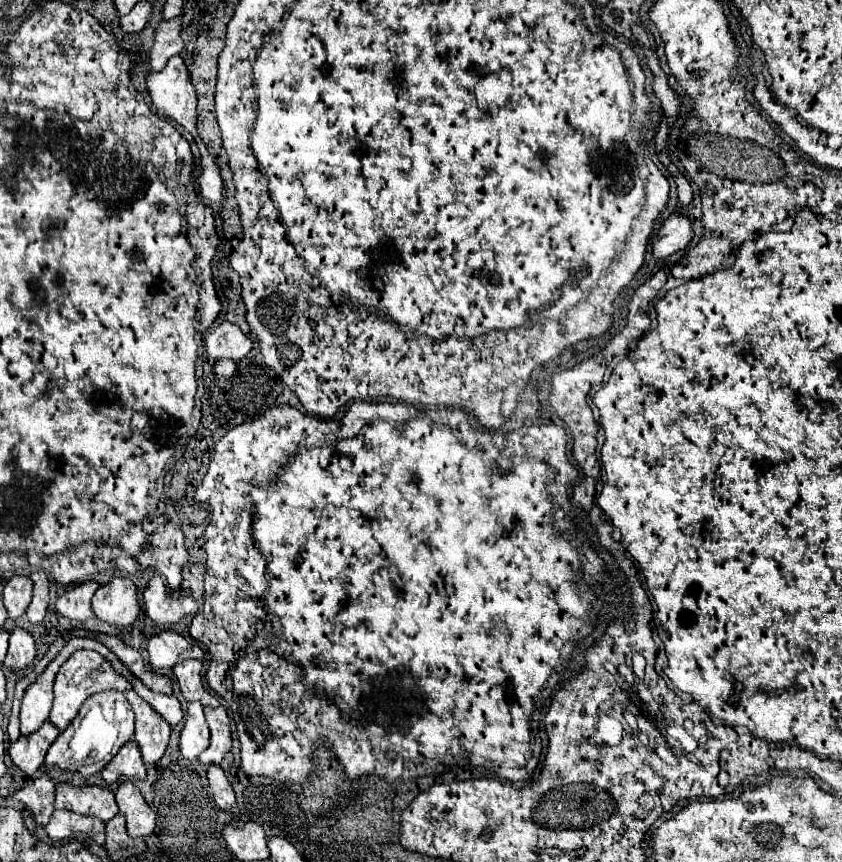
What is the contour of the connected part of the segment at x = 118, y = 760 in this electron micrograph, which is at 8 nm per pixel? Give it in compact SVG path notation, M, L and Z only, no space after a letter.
M127 741L123 749L109 761L109 765L101 771L101 777L107 785L117 783L119 779L145 779L145 765L135 741Z

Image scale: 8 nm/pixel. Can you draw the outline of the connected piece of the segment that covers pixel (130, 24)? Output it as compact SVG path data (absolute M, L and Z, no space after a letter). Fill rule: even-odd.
M141 1L141 3L135 5L135 9L129 15L121 17L119 27L125 33L139 33L147 25L149 15L151 15L151 3L149 1Z

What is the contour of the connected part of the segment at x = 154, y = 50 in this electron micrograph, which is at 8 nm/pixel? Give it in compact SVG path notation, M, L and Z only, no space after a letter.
M181 17L161 21L155 27L155 43L149 51L149 67L153 71L161 71L167 63L169 57L179 55L183 49L183 39L181 39Z

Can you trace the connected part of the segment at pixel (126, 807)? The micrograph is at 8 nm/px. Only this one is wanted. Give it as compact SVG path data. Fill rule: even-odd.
M125 781L115 791L115 801L119 811L127 819L127 833L131 837L147 837L155 829L155 811L145 803L139 789Z

